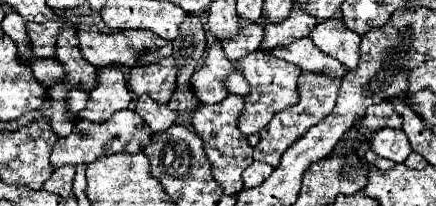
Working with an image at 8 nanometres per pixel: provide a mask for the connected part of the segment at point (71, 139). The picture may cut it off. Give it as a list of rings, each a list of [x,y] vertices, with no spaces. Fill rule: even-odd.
[[[120,110],[102,124],[90,120],[76,120],[72,132],[66,138],[58,138],[58,142],[54,144],[50,164],[52,168],[60,168],[66,164],[78,166],[78,164],[90,164],[100,156],[108,156],[108,154],[120,154],[120,152],[136,154],[142,152],[150,144],[150,140],[152,140],[152,130],[134,110]]]

